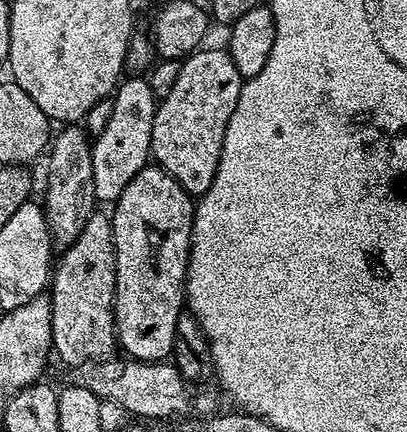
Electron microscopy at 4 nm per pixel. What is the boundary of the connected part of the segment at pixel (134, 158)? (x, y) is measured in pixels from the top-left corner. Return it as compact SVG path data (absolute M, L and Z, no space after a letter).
M129 76L129 79L127 78L116 87L115 93L112 95L115 100L115 108L111 112L111 120L107 120L107 128L103 128L103 132L96 135L91 142L93 151L93 196L98 203L116 203L118 196L123 192L123 188L127 188L127 184L131 184L131 180L135 180L135 176L147 165L151 158L149 149L151 128L155 120L159 99L153 95L149 83L144 77Z

